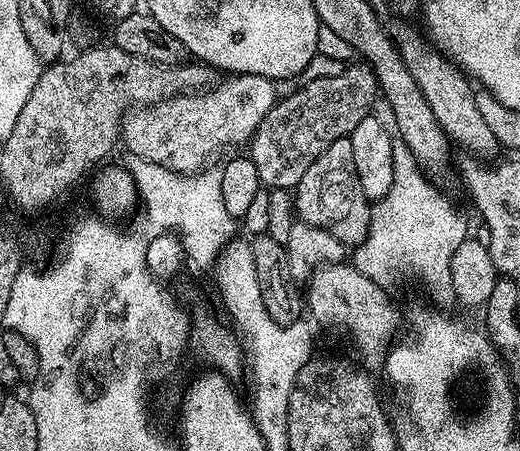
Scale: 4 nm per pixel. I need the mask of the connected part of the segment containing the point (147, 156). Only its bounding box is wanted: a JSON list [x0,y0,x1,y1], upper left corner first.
[121,74,276,174]

